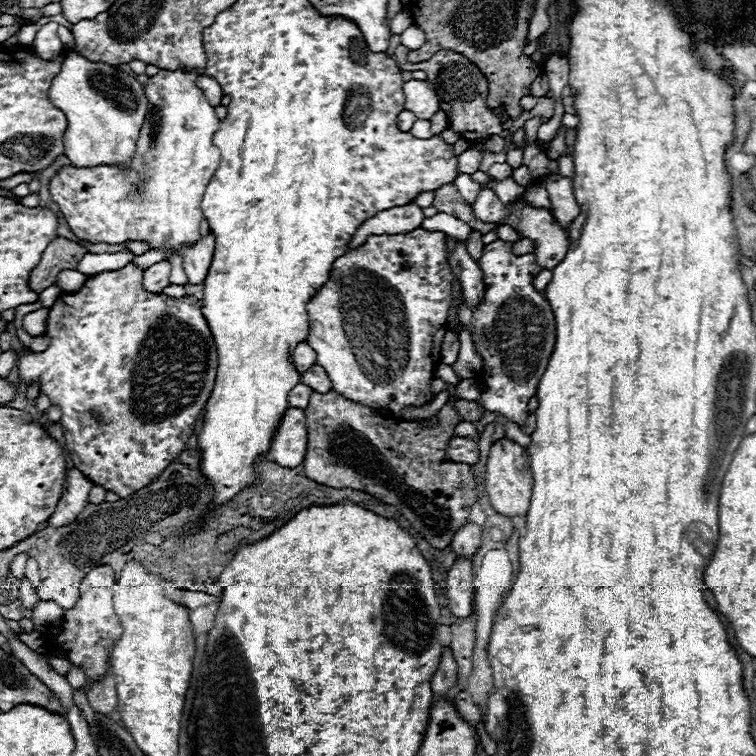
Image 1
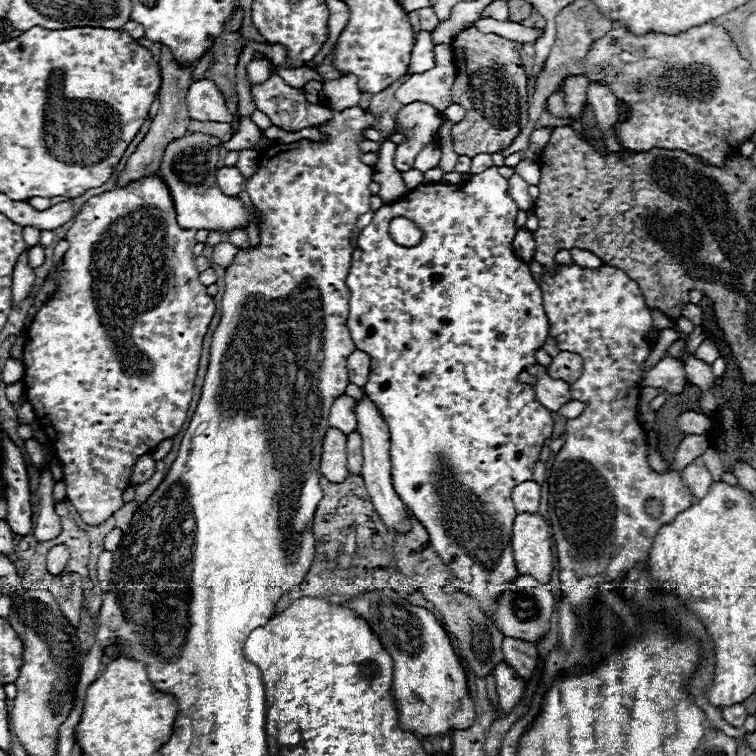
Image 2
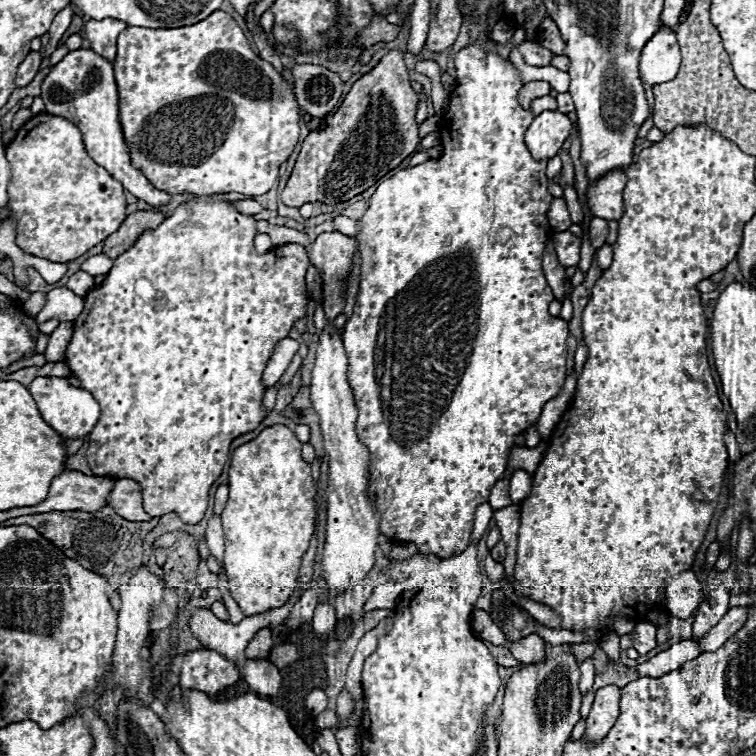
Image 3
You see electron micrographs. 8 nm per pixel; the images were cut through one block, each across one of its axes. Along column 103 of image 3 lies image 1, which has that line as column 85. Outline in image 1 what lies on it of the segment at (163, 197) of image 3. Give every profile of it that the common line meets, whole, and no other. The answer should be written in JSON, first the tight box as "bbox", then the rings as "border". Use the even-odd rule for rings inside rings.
{"bbox":[50,50,148,166],"border":[[[66,50],[60,72],[54,76],[50,90],[50,102],[64,112],[68,126],[64,132],[64,154],[76,166],[100,166],[100,164],[122,164],[134,154],[140,126],[148,112],[148,100],[144,86],[104,62],[90,62],[74,50]]]}

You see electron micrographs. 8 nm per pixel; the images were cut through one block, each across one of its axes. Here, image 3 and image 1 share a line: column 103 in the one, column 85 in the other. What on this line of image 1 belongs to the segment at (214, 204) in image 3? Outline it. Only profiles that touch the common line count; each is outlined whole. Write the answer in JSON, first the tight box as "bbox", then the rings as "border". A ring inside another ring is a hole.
{"bbox":[18,264,218,498],"border":[[[126,264],[114,272],[90,276],[74,294],[62,294],[50,308],[44,332],[50,338],[50,348],[44,352],[22,348],[18,358],[20,382],[40,380],[40,390],[50,396],[52,404],[62,408],[62,428],[68,430],[64,436],[74,468],[120,498],[146,486],[184,450],[218,374],[214,338],[198,300],[194,296],[166,298],[162,294],[146,294],[142,290],[142,274],[144,270]],[[90,408],[102,416],[102,422],[90,416]]]}

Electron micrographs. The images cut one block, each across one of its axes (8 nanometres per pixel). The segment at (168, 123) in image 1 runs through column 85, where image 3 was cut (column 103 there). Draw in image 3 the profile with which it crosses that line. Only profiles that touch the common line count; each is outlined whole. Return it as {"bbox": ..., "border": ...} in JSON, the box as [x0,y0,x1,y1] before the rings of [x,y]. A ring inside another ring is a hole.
{"bbox":[6,114,126,262],"border":[[[36,114],[22,128],[6,148],[6,160],[12,168],[12,178],[8,184],[10,216],[18,222],[16,244],[26,254],[34,254],[50,262],[74,260],[88,252],[92,246],[104,242],[104,238],[120,228],[126,218],[124,188],[102,166],[94,164],[92,158],[88,158],[80,130],[66,118],[54,114]],[[22,128],[32,130],[28,130],[28,134],[22,138]]]}

